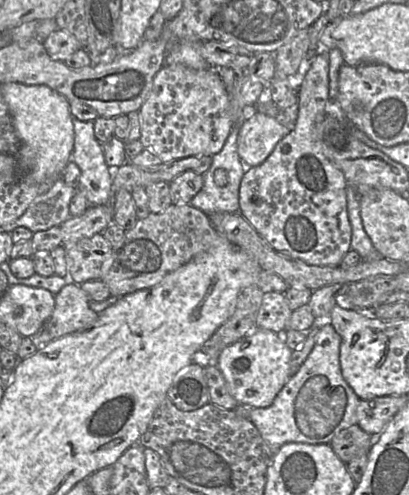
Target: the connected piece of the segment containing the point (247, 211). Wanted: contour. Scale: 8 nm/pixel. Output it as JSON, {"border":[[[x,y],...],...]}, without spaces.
{"border":[[[321,48],[313,60],[303,67],[303,80],[298,89],[298,116],[293,129],[289,129],[261,164],[247,167],[239,190],[239,213],[275,250],[310,265],[340,266],[351,249],[351,224],[347,211],[347,181],[342,171],[324,154],[321,123],[326,116],[329,95],[329,50]]]}

